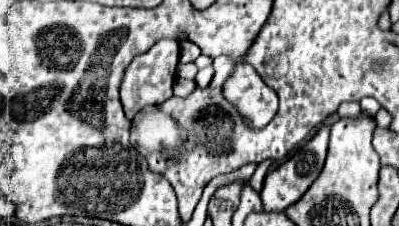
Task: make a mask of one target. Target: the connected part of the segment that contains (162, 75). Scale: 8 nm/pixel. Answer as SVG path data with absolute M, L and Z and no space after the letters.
M162 38L148 52L136 56L130 62L130 66L124 72L122 86L120 86L120 100L122 100L122 108L128 120L132 120L144 106L150 106L150 104L158 106L172 96L172 84L176 78L178 58L180 58L180 44L176 40Z

